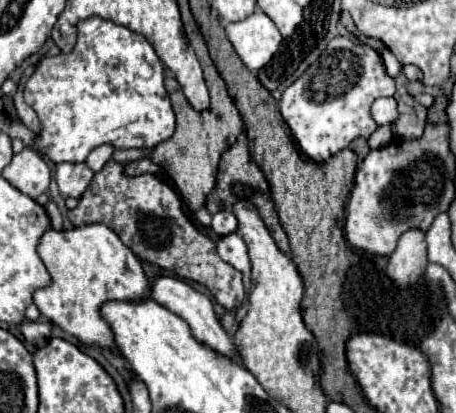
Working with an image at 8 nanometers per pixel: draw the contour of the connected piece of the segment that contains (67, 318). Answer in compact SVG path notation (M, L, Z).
M100 223L70 231L50 229L42 237L38 253L52 277L50 287L40 289L34 295L34 303L40 313L84 345L118 353L114 333L102 319L100 309L106 301L140 303L150 299L150 281L142 269L140 259L120 241L112 229Z

